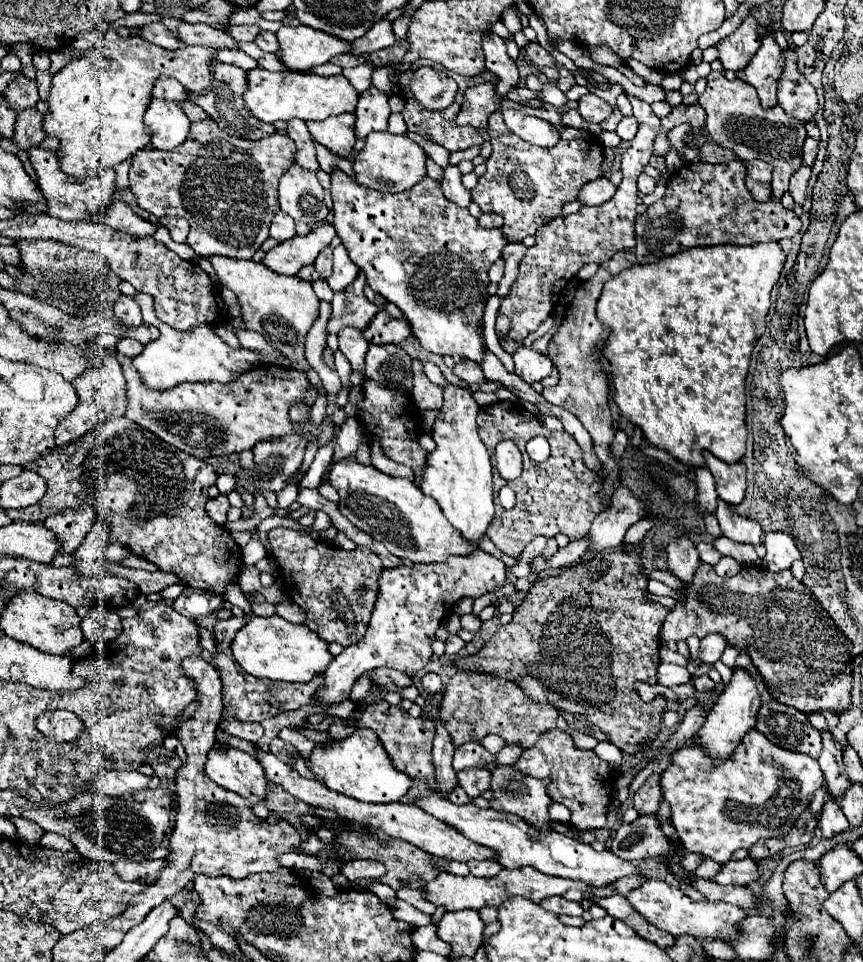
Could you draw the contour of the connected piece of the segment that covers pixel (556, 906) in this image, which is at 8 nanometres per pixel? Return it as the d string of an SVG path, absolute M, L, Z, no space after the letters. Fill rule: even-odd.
M552 897L552 899L544 899L542 903L540 903L546 911L552 911L552 913L556 913L556 915L582 915L584 913L584 909L582 909L582 905L580 903L576 903L576 901L566 901L564 897Z

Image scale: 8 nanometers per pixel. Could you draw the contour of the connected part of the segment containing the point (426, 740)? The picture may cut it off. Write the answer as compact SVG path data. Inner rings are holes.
M362 701L356 709L356 727L372 729L380 737L380 741L382 741L384 749L388 751L396 769L400 769L402 773L406 773L412 779L420 779L422 783L428 783L428 787L438 791L436 771L434 771L432 759L430 759L432 739L434 739L434 731L436 731L434 721L410 717L404 709L400 709L398 705L390 705L386 701L378 701L378 703Z

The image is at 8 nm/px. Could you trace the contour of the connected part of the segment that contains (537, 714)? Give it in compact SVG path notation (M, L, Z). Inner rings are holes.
M458 671L444 689L440 705L446 729L450 731L456 747L466 741L480 741L488 733L496 733L508 745L520 743L528 749L538 741L540 733L554 729L558 719L558 709L552 707L552 703L536 703L524 695L518 683L480 671Z

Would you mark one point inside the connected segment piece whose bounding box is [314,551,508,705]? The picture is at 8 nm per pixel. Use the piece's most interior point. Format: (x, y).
(413, 600)

